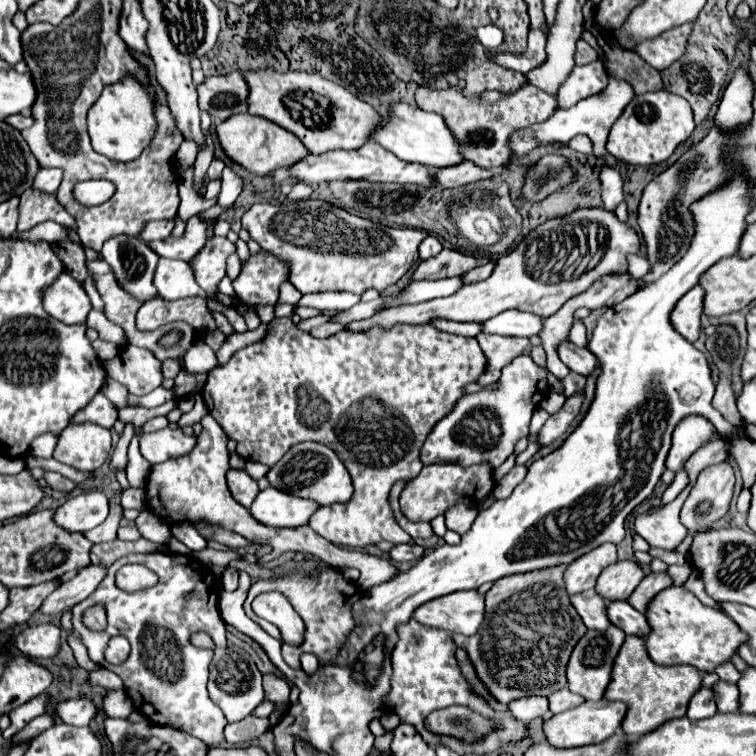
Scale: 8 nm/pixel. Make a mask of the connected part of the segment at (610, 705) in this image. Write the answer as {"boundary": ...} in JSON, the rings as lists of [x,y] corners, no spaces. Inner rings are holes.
{"boundary":[[[597,700],[597,702],[583,702],[577,708],[565,710],[561,714],[551,716],[543,722],[543,734],[545,740],[555,748],[579,748],[587,744],[599,744],[615,734],[615,730],[621,726],[621,720],[627,712],[627,706],[623,702],[611,702],[611,700]]]}

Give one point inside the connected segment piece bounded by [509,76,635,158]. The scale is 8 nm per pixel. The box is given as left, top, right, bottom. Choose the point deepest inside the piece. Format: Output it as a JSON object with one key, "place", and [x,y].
{"place":[594,116]}

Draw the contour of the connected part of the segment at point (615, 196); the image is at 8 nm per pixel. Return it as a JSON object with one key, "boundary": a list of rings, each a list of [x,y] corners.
{"boundary":[[[603,164],[601,168],[601,188],[603,188],[603,208],[613,210],[623,200],[623,178],[621,174]]]}

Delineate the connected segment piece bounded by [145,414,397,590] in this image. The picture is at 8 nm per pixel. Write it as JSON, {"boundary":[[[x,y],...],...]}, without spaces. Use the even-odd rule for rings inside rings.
{"boundary":[[[207,414],[203,420],[203,432],[197,436],[199,444],[189,452],[185,458],[179,460],[167,460],[163,464],[157,464],[151,468],[149,480],[147,480],[147,504],[153,514],[163,518],[167,524],[179,524],[179,522],[209,522],[211,526],[221,526],[229,532],[237,532],[249,540],[255,540],[255,544],[269,544],[277,552],[307,552],[323,562],[327,562],[333,568],[357,568],[361,572],[359,576],[359,588],[367,590],[369,586],[381,584],[383,580],[389,580],[395,576],[395,568],[379,558],[379,556],[369,556],[357,550],[343,550],[325,538],[321,538],[317,532],[313,532],[309,526],[299,526],[299,528],[269,528],[259,524],[247,508],[241,504],[235,504],[227,482],[225,482],[225,472],[229,468],[229,452],[227,452],[227,436],[215,422],[211,414]]]}

